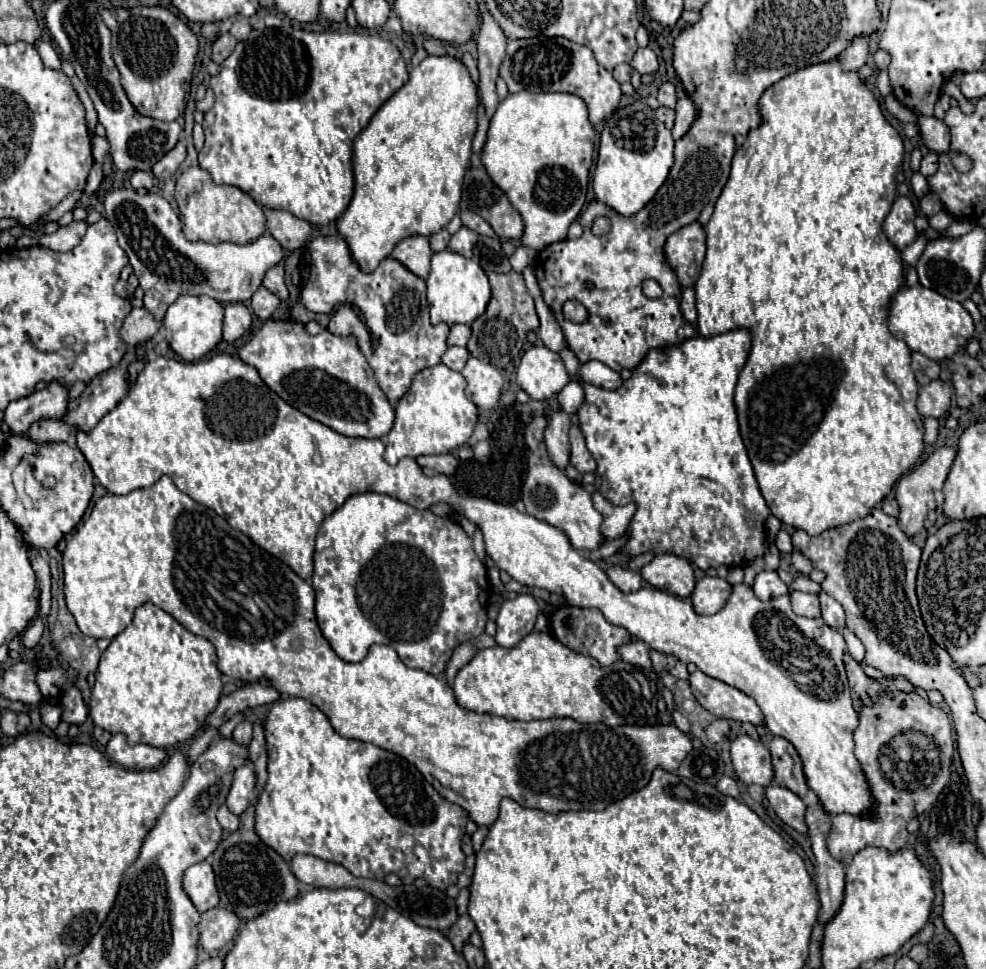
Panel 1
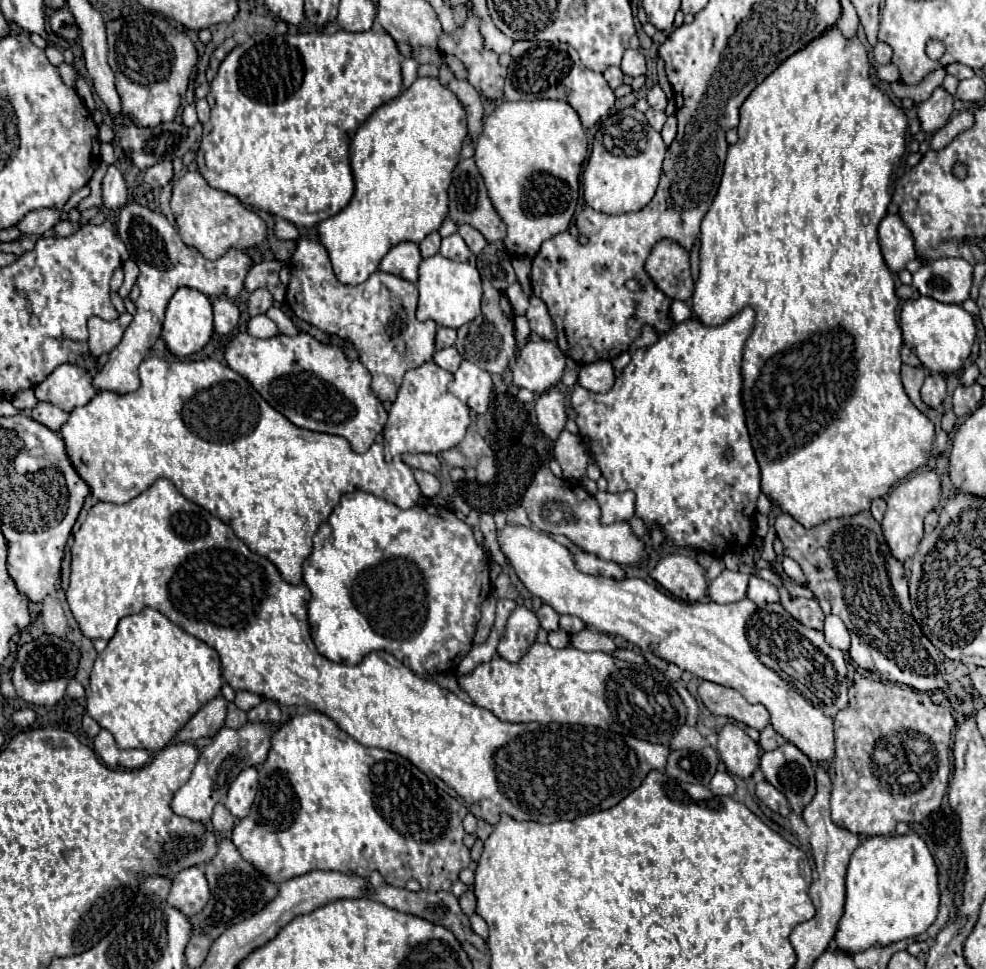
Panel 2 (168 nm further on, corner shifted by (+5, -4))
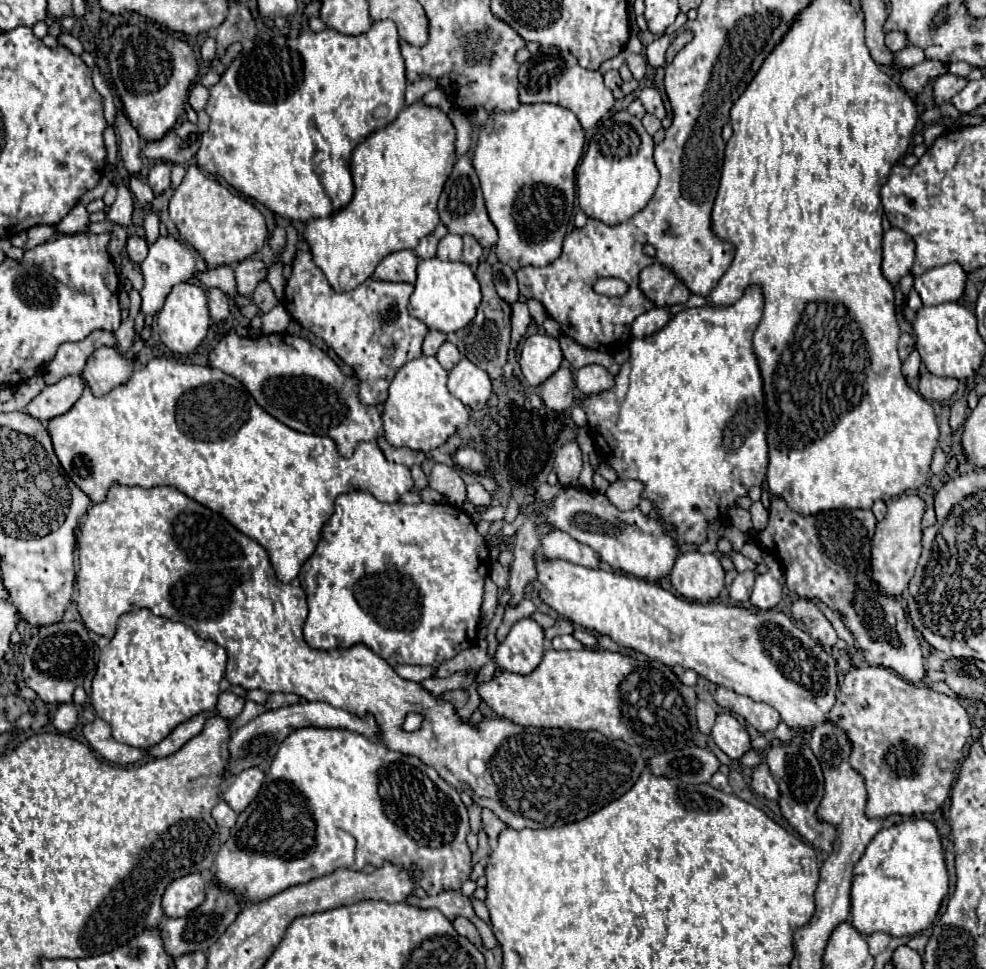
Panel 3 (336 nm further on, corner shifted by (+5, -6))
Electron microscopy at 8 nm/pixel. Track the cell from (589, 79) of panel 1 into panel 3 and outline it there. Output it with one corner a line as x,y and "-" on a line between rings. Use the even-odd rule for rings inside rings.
539,47
531,55
531,59
519,67
519,101
521,103
557,103
561,107
567,107
577,115
583,129
593,127
615,103
611,91
603,85
603,77
599,71
583,69
571,53
563,53
557,47

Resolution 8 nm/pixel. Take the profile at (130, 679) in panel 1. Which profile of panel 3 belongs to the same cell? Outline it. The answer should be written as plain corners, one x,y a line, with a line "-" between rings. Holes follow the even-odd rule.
149,609
125,613
117,621
115,637
101,649
91,705
95,715
111,725
115,741
147,751
179,723
215,709
225,665
225,649
199,639
187,625
157,617

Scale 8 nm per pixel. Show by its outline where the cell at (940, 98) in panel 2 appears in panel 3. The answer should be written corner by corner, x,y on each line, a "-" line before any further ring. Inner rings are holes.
951,73
941,75
933,85
933,101
935,101
935,105
943,105
943,103
951,101
965,87
965,83
967,83
967,79
955,77

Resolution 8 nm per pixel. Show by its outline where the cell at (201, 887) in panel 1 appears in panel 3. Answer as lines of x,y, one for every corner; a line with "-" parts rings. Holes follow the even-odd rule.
189,873
175,879
163,895
163,911
167,917
185,917
205,901
205,879
199,873

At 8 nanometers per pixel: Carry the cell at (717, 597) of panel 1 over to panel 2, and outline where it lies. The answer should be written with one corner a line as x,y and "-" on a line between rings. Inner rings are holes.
725,569
717,579
709,583
707,597
715,603
735,603
741,601
747,593
747,583
749,583
747,573
741,571
729,571

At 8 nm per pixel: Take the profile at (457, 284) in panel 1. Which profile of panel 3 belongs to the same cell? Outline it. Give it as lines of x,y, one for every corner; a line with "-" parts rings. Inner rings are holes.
439,257
419,261
409,313
421,319
429,329
439,329
443,333
453,333
457,329
463,329
473,321
479,303
481,303
479,283
469,265
465,265
463,261
457,263
441,261

